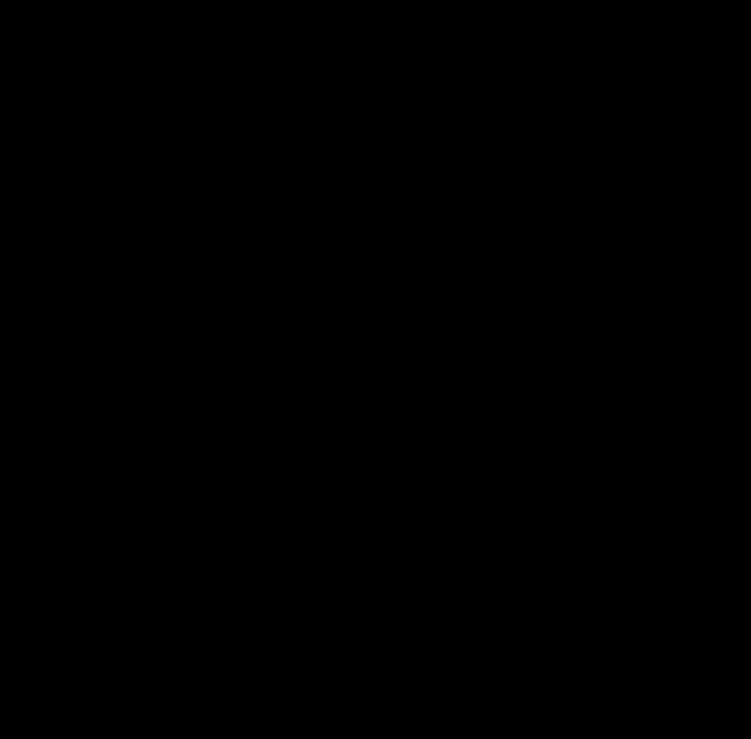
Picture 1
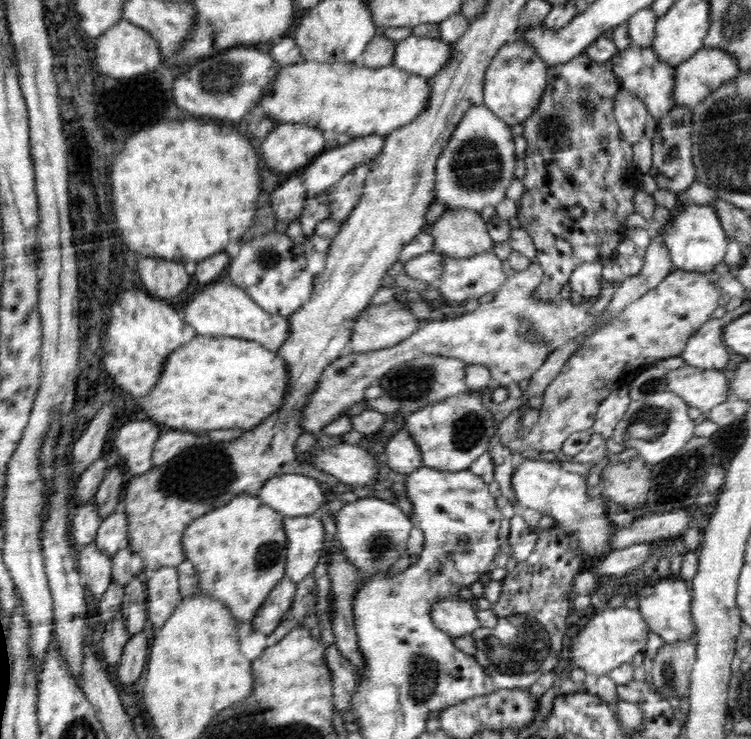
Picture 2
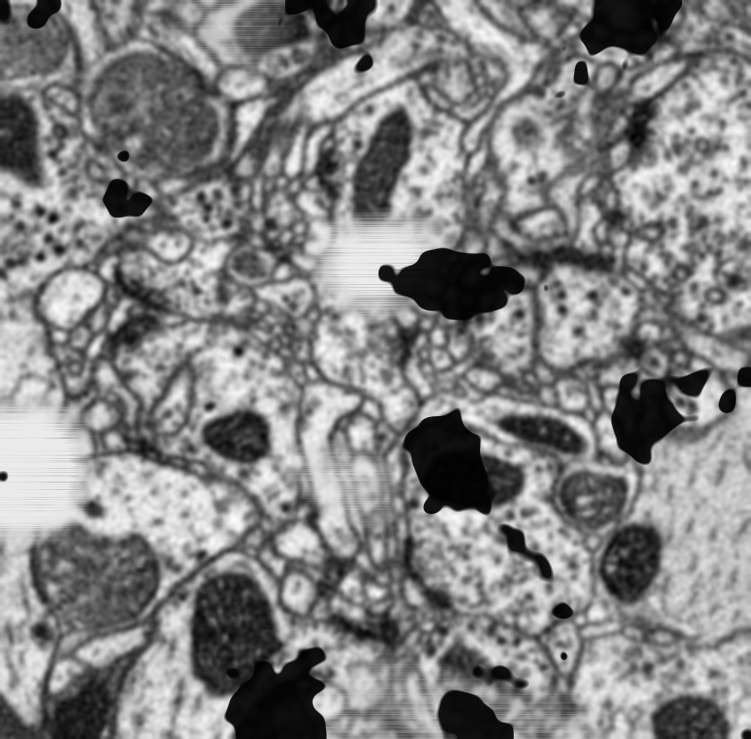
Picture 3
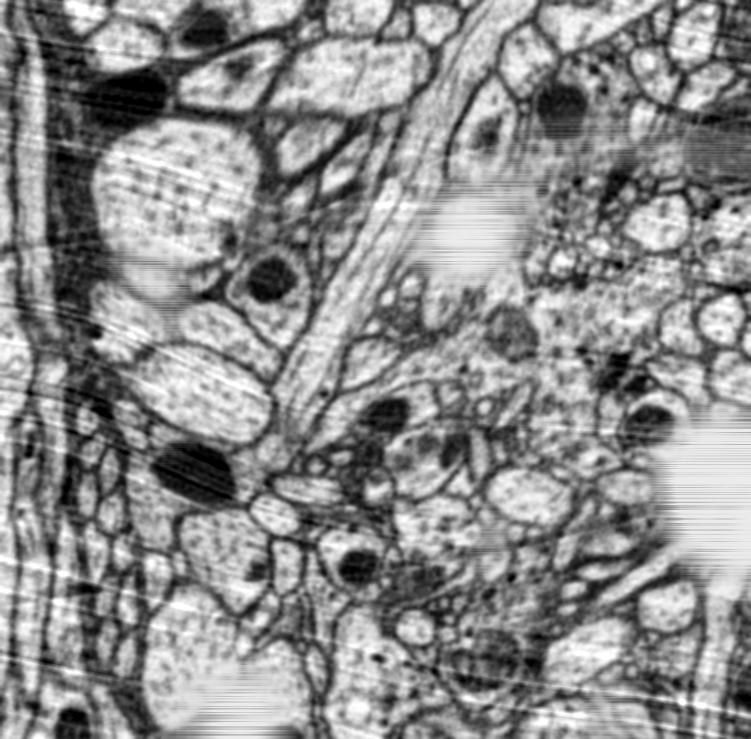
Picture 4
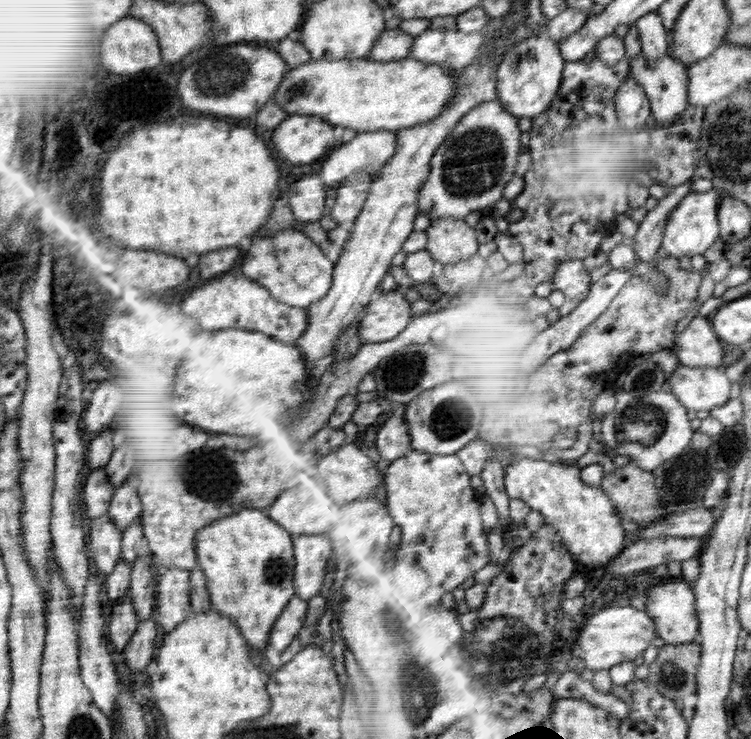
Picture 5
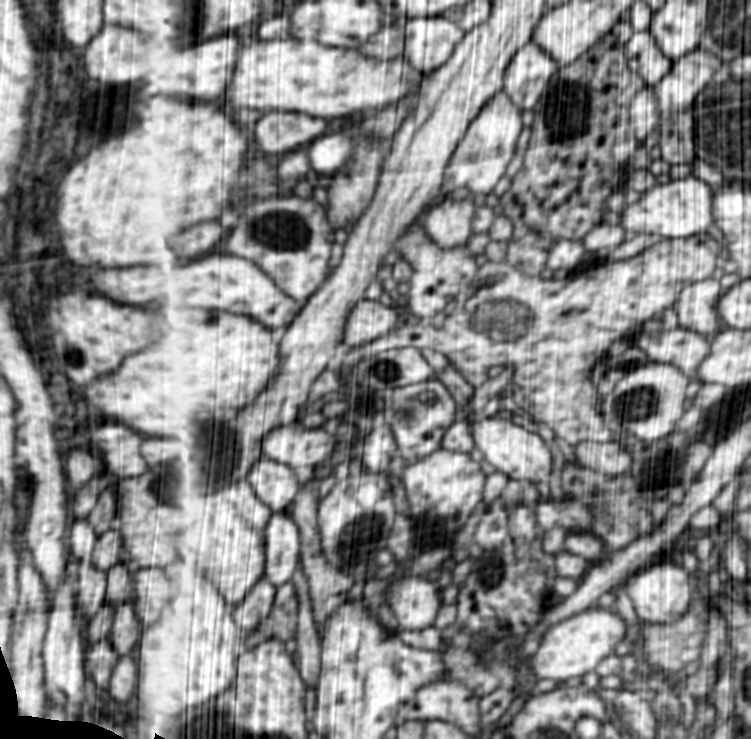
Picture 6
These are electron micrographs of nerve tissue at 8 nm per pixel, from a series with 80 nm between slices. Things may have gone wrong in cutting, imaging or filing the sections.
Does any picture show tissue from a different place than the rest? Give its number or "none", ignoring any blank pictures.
3

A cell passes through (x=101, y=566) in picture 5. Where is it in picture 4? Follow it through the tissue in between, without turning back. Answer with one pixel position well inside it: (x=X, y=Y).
(x=98, y=547)

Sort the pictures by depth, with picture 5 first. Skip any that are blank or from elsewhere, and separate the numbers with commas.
5, 2, 4, 6

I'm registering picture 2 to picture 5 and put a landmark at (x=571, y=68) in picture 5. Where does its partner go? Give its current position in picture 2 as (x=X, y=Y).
(x=561, y=71)

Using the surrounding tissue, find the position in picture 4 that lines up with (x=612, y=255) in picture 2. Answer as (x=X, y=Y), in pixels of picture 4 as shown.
(x=591, y=240)

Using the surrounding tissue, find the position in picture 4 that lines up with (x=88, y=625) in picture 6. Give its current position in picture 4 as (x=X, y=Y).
(x=89, y=612)

